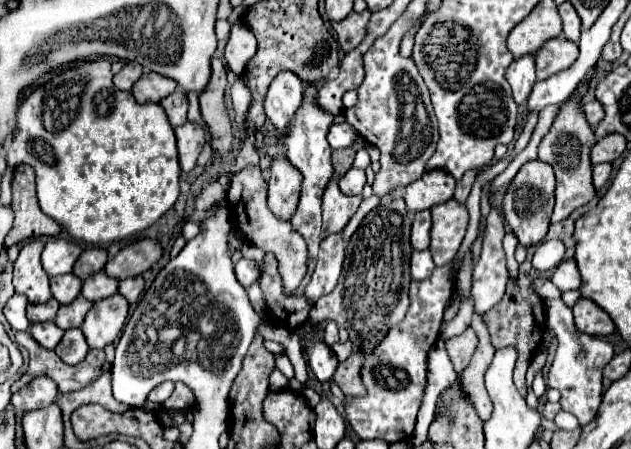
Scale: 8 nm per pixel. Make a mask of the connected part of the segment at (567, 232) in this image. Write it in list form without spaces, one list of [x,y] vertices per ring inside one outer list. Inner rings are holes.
[[[584,205],[582,209],[578,209],[576,213],[572,213],[570,217],[566,217],[564,221],[560,221],[560,223],[552,223],[552,225],[550,225],[550,229],[548,229],[546,239],[560,239],[560,241],[564,241],[564,245],[566,245],[564,261],[568,261],[568,259],[572,259],[572,257],[574,257],[574,239],[572,239],[574,221],[576,221],[576,217],[578,217],[578,215],[584,215],[588,209],[590,209],[590,205]]]

